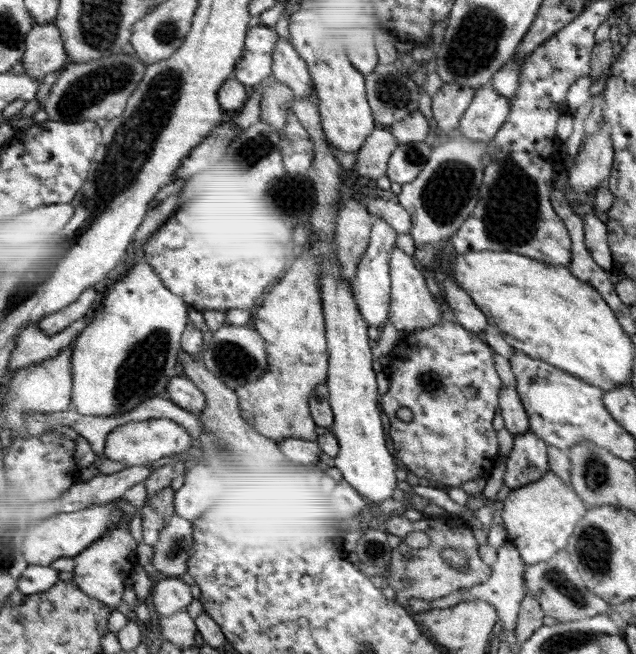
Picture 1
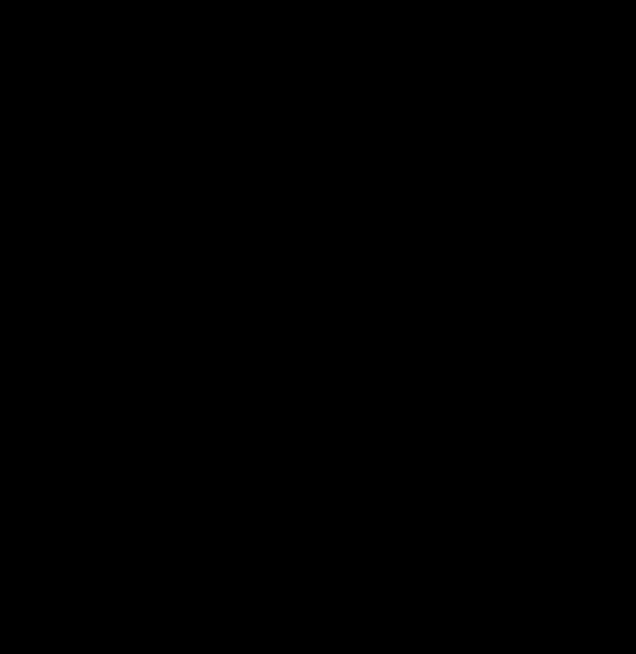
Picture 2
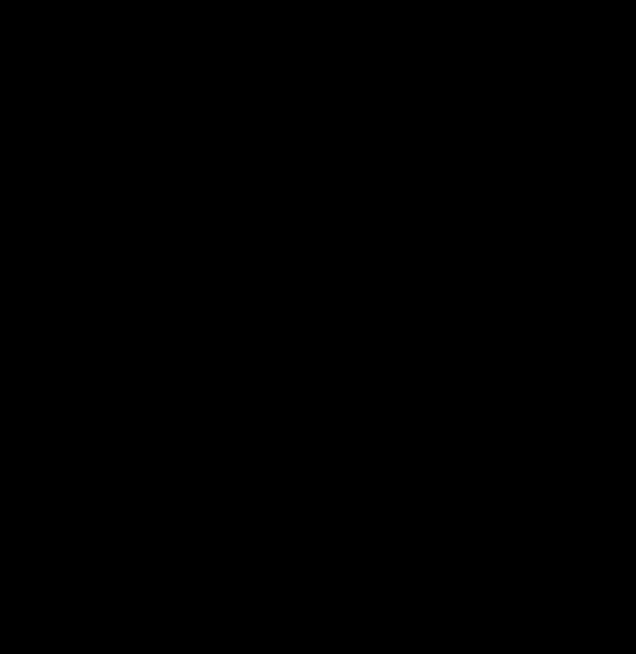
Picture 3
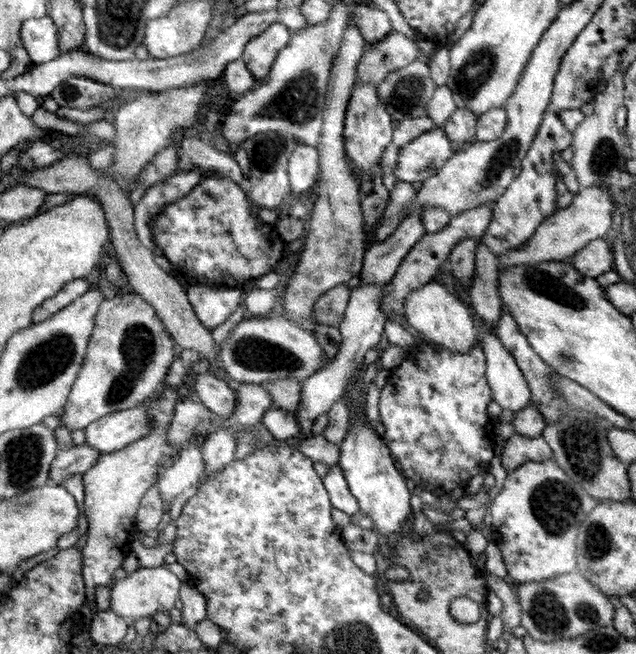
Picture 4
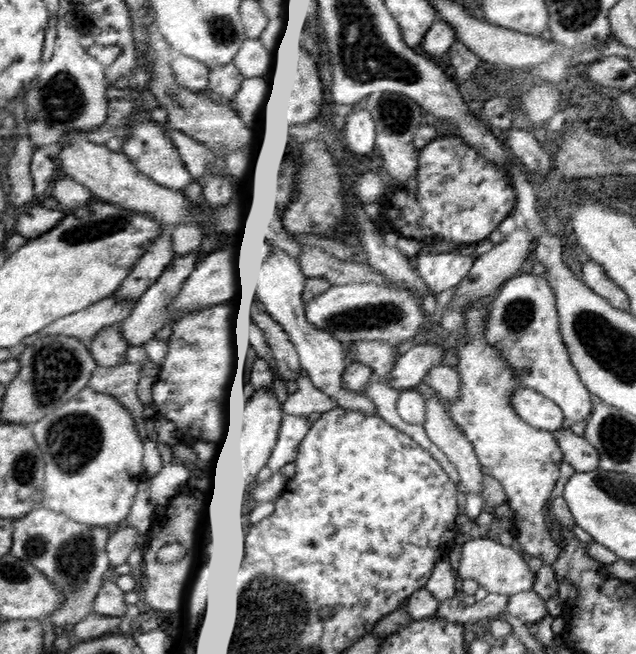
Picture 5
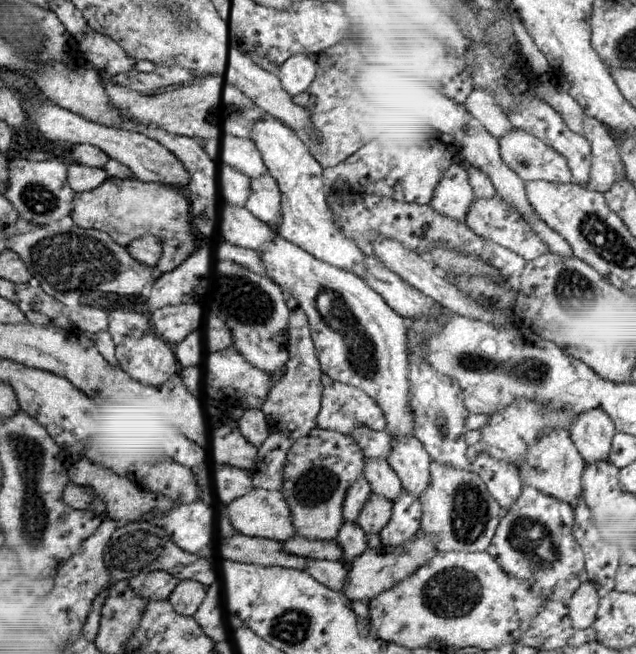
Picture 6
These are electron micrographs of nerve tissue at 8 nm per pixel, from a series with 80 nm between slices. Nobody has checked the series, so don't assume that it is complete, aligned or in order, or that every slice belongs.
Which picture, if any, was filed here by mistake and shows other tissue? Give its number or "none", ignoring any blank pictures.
6

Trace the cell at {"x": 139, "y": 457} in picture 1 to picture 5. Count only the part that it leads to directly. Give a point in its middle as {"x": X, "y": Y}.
{"x": 532, "y": 407}

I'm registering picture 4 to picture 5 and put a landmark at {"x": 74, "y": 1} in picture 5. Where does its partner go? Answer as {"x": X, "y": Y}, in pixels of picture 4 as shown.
{"x": 603, "y": 68}

